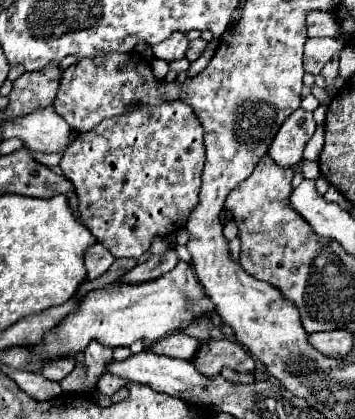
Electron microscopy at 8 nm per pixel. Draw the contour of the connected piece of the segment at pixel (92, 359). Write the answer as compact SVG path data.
M92 340L84 350L84 366L76 366L74 372L60 382L60 388L64 392L82 390L86 386L94 388L96 380L104 374L104 364L108 364L108 360L112 360L112 348Z

